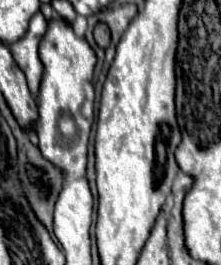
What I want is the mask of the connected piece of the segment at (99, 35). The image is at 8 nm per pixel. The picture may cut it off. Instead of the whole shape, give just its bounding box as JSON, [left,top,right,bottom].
[94,22,110,48]

